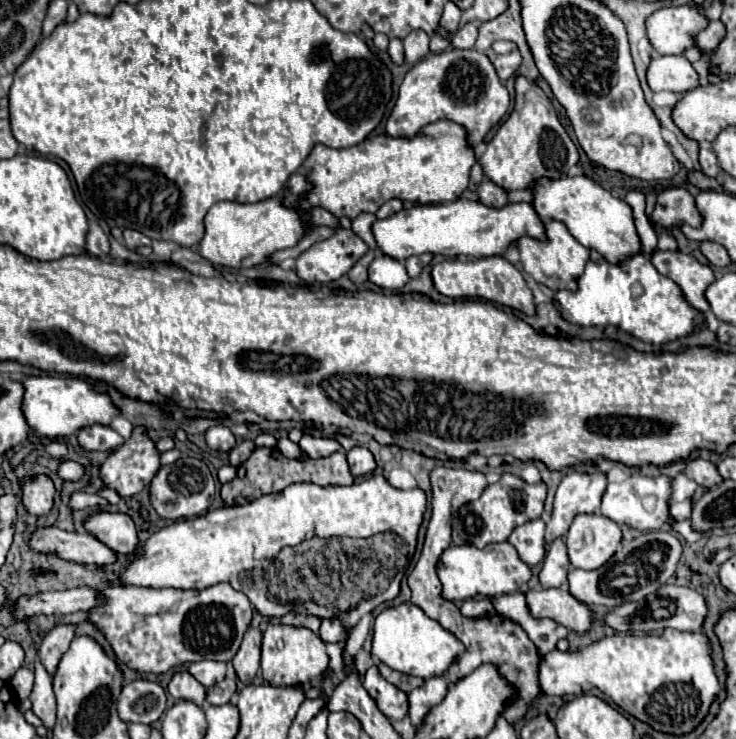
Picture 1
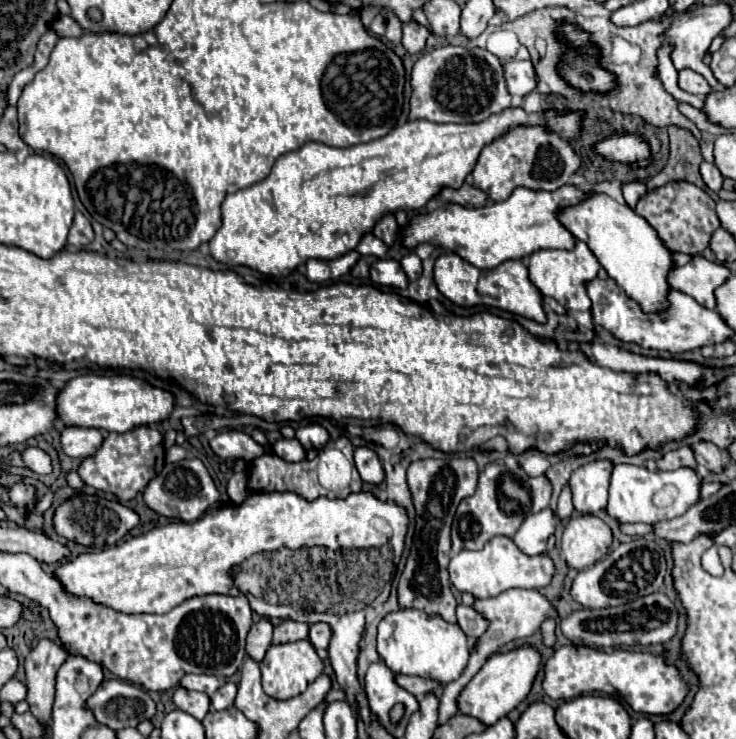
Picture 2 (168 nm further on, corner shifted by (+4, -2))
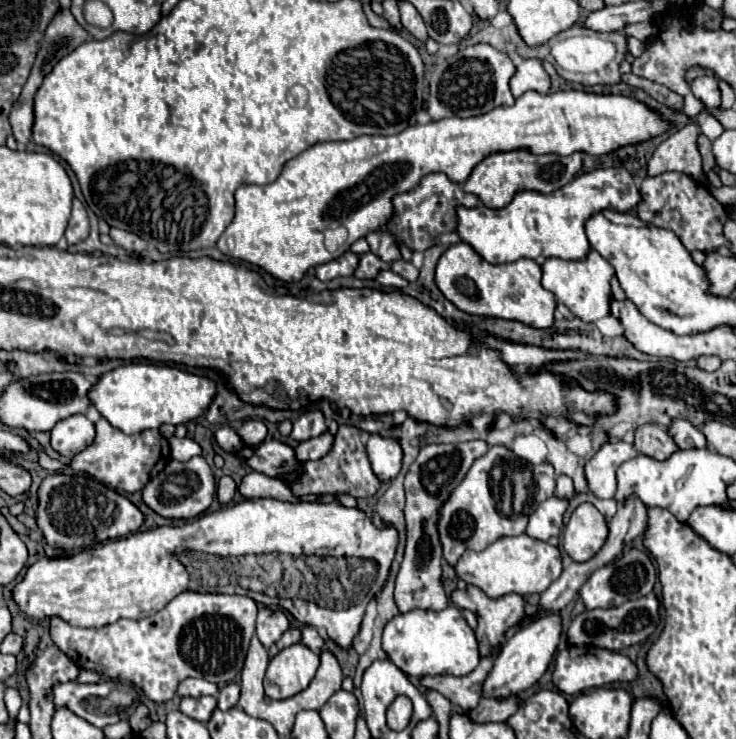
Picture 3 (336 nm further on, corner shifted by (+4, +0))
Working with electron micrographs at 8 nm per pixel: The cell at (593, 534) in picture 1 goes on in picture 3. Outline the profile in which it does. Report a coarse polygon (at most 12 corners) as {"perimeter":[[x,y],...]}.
{"perimeter":[[590,502],[570,514],[562,546],[586,562],[604,546],[606,518]]}

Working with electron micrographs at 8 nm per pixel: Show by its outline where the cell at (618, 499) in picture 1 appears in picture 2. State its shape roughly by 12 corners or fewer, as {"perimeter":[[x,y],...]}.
{"perimeter":[[690,468],[612,470],[610,518],[656,524],[700,496]]}

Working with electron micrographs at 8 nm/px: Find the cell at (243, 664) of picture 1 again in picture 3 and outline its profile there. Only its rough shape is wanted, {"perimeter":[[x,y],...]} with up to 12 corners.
{"perimeter":[[260,608],[256,634],[266,648],[290,622],[282,610]]}

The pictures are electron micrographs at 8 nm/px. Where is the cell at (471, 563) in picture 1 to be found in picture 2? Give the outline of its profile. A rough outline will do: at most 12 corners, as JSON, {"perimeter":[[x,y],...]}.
{"perimeter":[[496,536],[452,556],[458,592],[490,598],[550,584],[548,554],[526,556]]}

